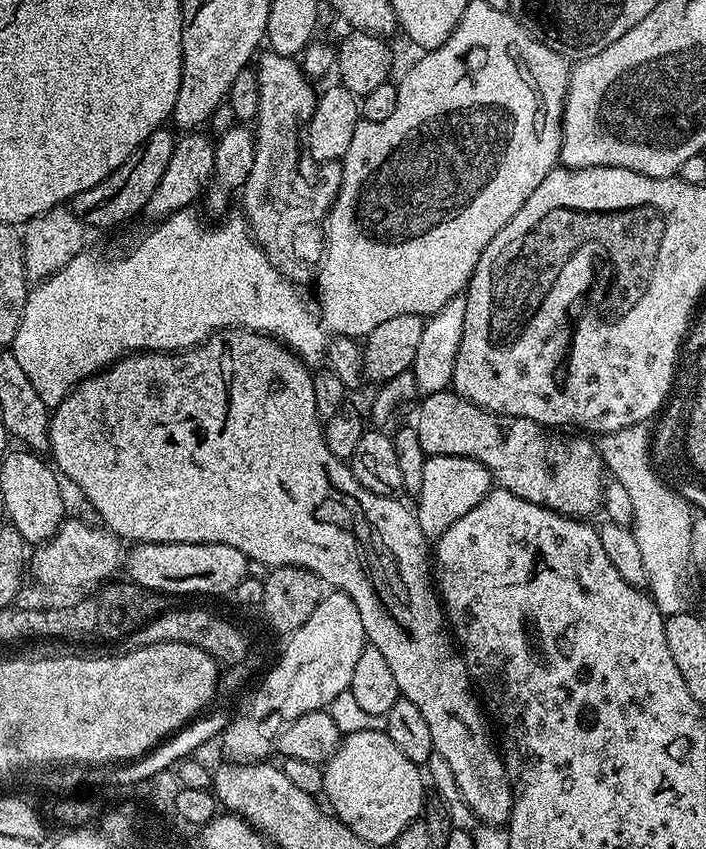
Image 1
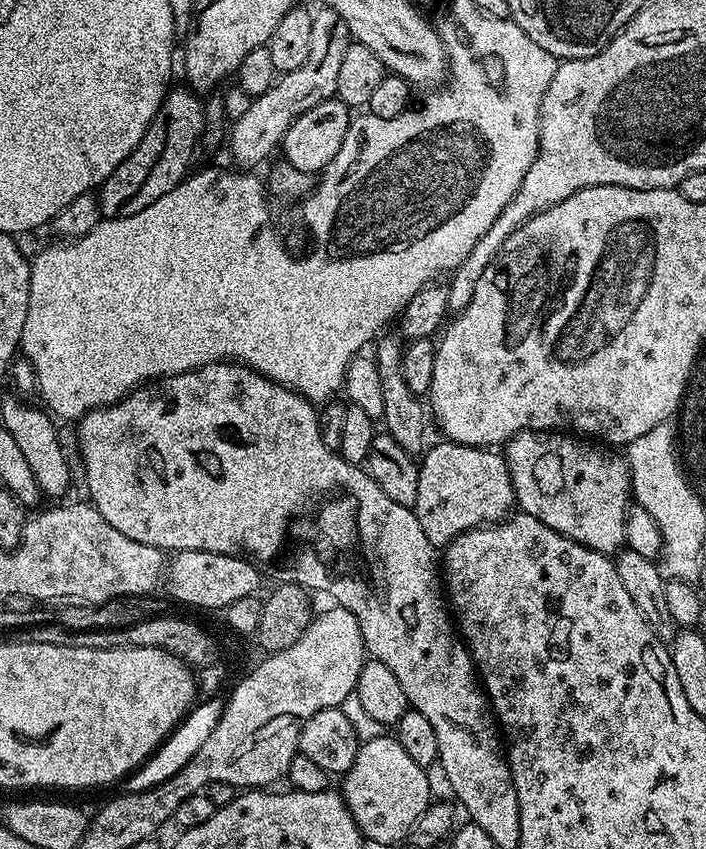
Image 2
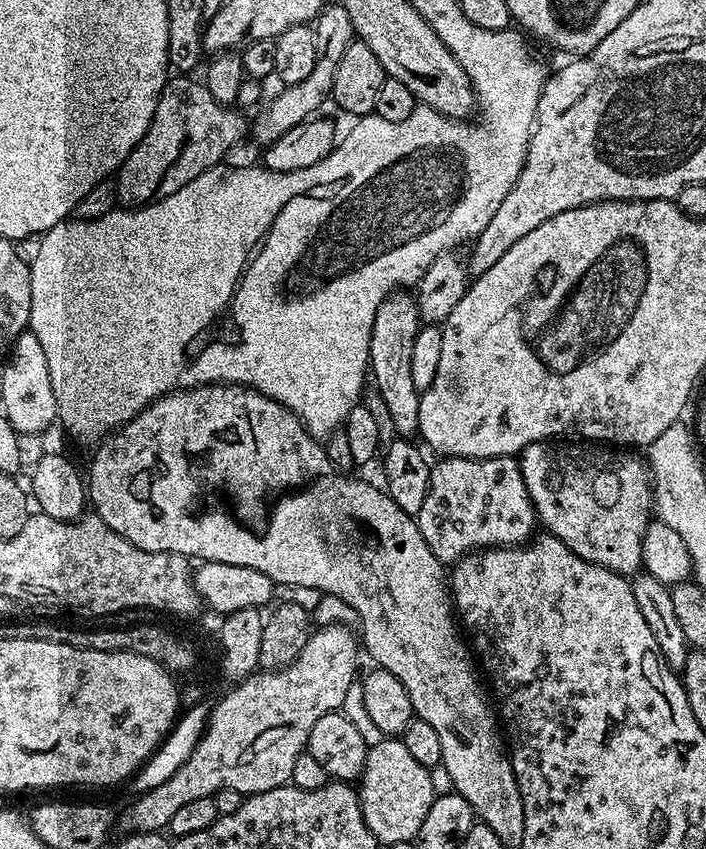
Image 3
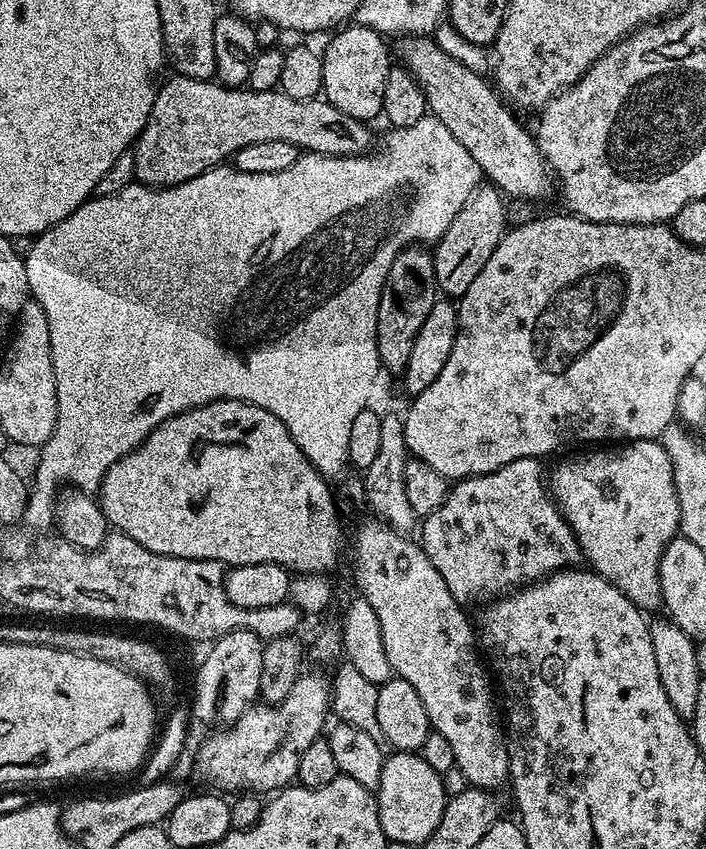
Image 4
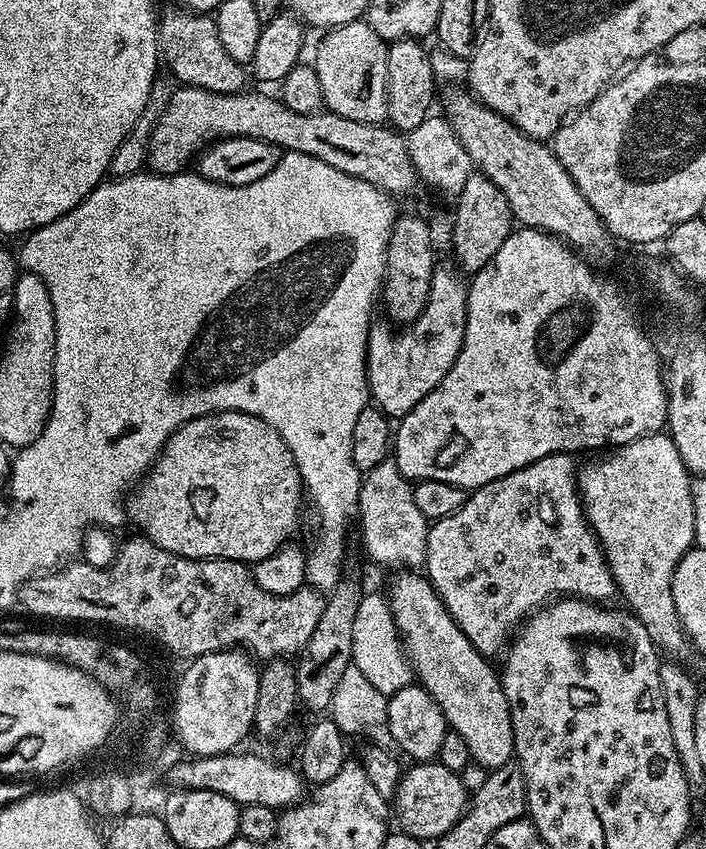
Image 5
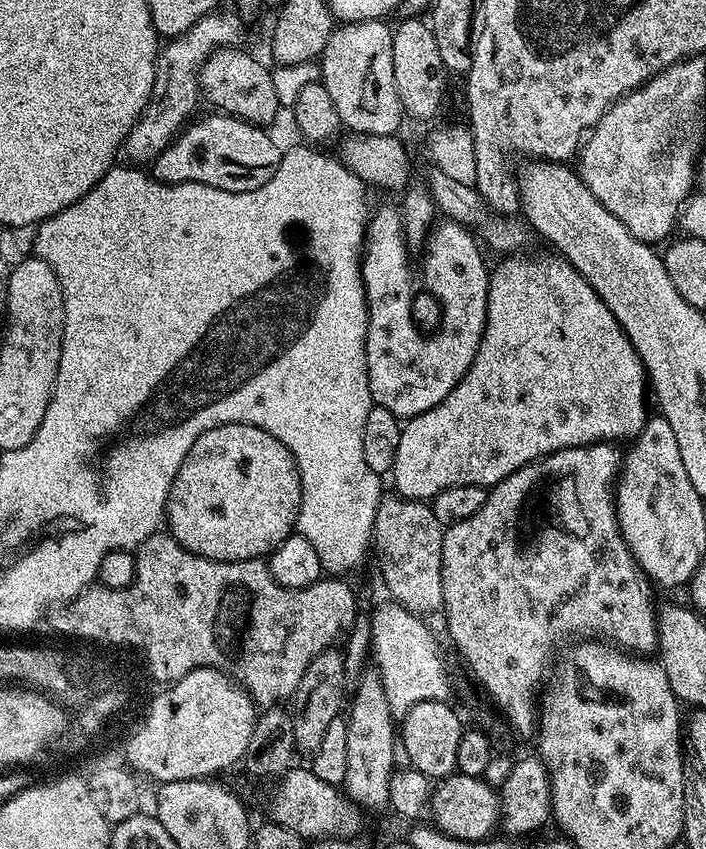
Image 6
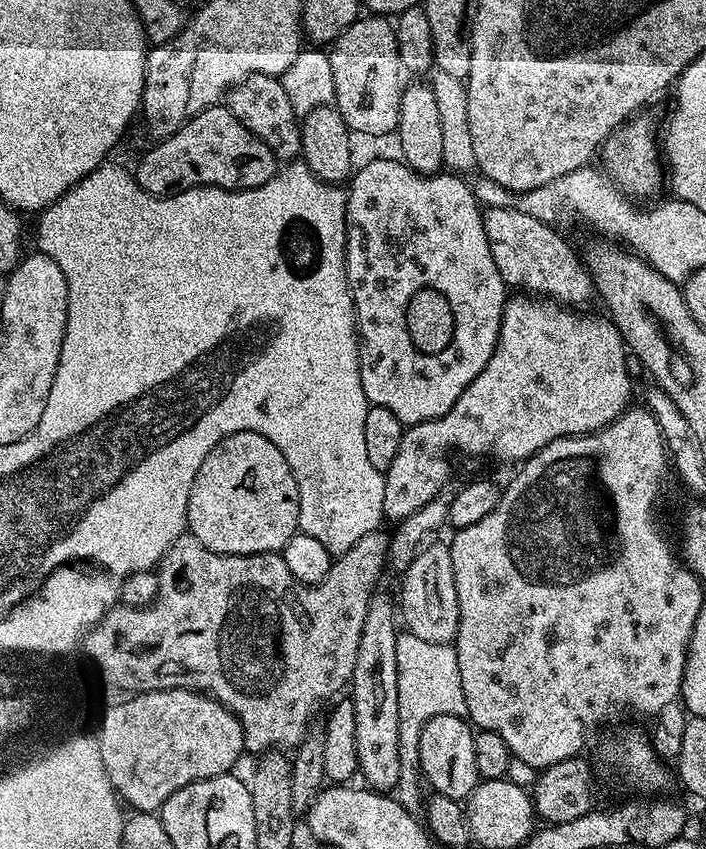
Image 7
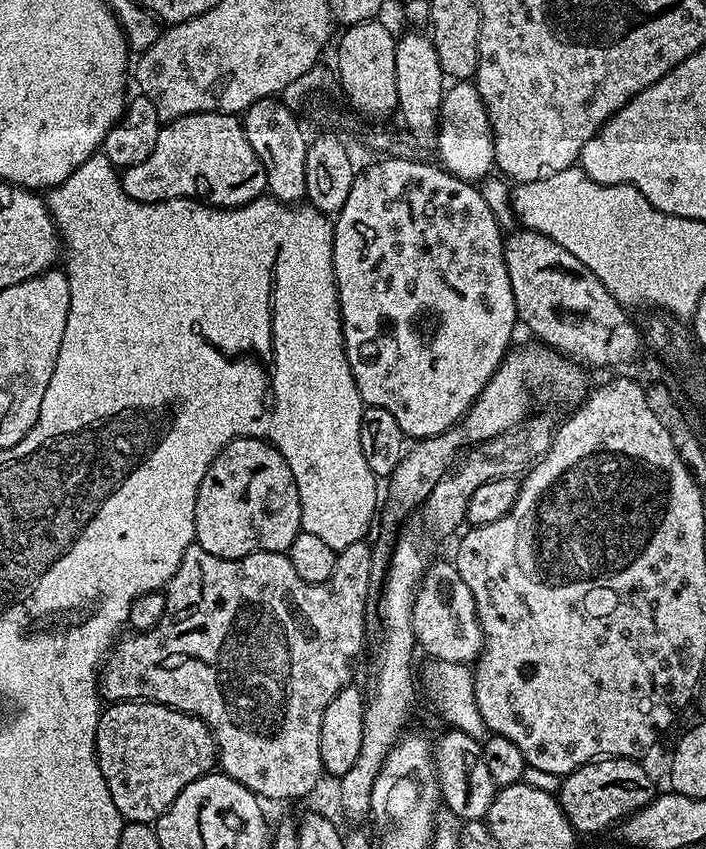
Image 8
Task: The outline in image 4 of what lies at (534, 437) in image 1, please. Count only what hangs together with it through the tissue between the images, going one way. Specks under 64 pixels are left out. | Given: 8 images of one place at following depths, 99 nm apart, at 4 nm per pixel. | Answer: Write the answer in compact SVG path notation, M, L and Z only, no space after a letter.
M659 439L633 440L623 446L604 446L601 452L580 452L577 456L568 456L556 469L550 472L550 495L556 501L560 512L564 516L564 521L572 528L572 533L576 535L576 541L580 544L580 550L585 561L589 560L591 571L596 575L613 584L626 598L630 598L632 605L641 610L648 608L660 608L662 601L660 598L660 559L664 553L664 547L674 539L680 532L680 507L678 506L678 494L674 486L674 474L672 473L672 463L666 454L663 443Z

